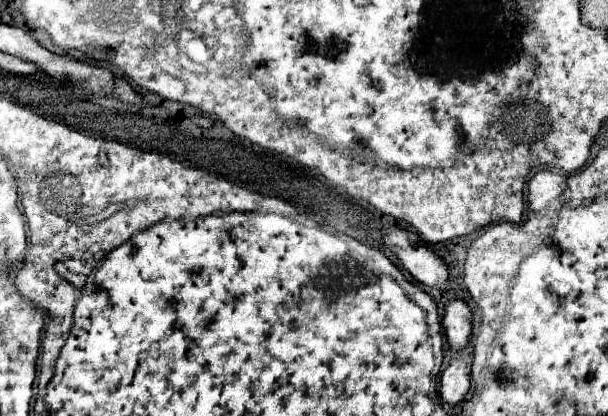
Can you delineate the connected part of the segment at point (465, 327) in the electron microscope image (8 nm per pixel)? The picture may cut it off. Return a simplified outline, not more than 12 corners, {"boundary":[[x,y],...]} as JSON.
{"boundary":[[444,297],[442,325],[454,351],[466,347],[472,313],[458,297]]}

